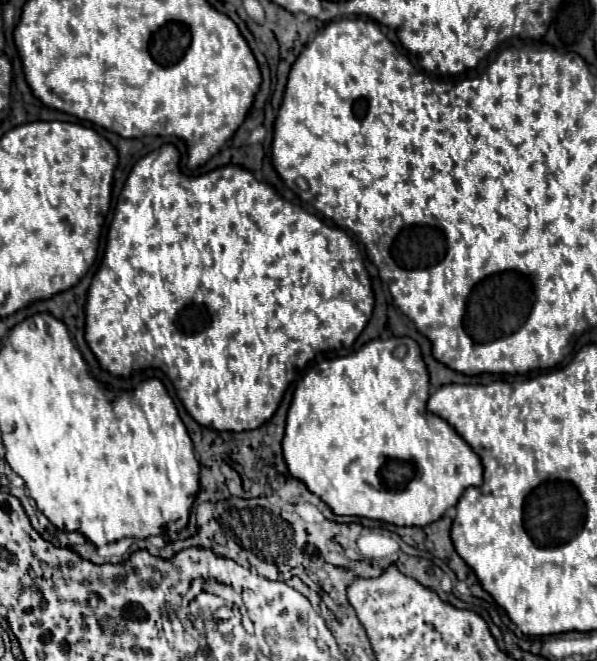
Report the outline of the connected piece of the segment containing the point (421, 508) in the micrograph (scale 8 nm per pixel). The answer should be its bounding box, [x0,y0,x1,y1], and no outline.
[282,337,484,525]

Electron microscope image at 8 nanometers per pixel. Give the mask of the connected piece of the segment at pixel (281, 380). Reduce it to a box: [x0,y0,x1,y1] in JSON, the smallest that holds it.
[86,143,374,431]

